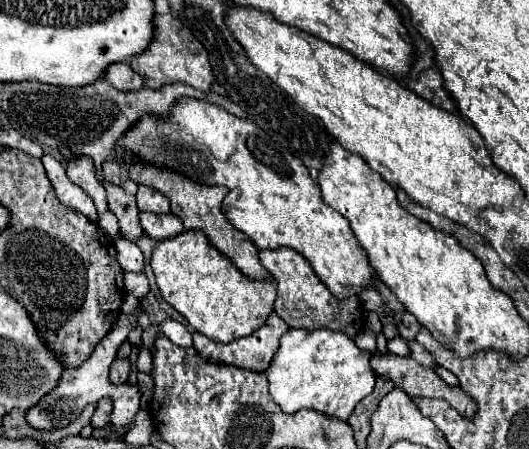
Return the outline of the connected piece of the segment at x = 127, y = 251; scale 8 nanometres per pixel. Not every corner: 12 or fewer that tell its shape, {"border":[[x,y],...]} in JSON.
{"border":[[117,240],[117,260],[125,272],[143,272],[135,242]]}

